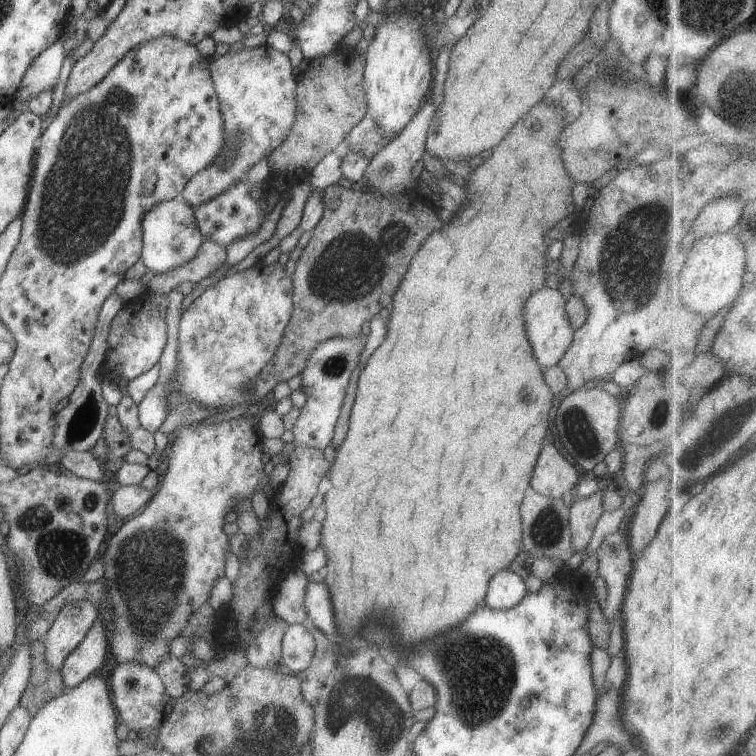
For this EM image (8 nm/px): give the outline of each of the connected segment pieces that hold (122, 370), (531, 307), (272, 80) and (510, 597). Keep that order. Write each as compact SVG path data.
M154 292L152 296L138 296L138 302L126 304L120 312L117 312L110 324L106 340L107 349L101 364L103 378L131 381L158 363L167 343L168 303L168 295Z
M548 287L532 294L526 302L524 320L526 320L526 328L528 328L528 338L530 338L534 356L542 368L554 368L558 365L572 344L573 334L576 330L566 314L566 301L566 297L558 289Z
M267 44L252 48L236 47L223 55L213 56L209 62L209 71L222 113L224 142L218 156L186 183L180 198L188 201L192 207L211 201L228 187L236 184L260 160L268 158L269 154L281 145L290 134L296 120L297 79L292 70L288 55Z
M510 569L497 572L487 584L485 604L496 610L512 608L529 593L524 585L524 575Z

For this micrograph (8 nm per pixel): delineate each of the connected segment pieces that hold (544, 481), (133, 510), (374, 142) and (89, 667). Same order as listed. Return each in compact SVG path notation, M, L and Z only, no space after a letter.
M548 439L538 455L530 490L555 499L562 499L566 492L575 493L580 477L578 470L566 461Z
M142 485L118 486L112 489L109 501L118 517L128 518L142 512L153 496L154 492Z
M372 116L364 117L346 135L347 153L355 152L371 159L377 152L387 146L389 140L383 137L383 130L379 129Z
M97 620L84 640L66 657L61 669L61 684L71 689L94 675L108 654L109 628Z

